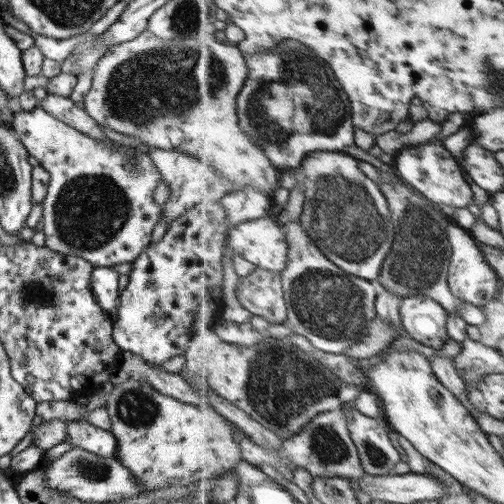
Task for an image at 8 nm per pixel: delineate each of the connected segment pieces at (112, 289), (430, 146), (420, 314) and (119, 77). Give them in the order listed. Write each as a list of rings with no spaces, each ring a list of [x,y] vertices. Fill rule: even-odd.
[[[94,267],[91,274],[91,287],[98,304],[108,318],[116,319],[118,300],[118,276],[112,267]]]
[[[444,141],[410,146],[395,157],[393,166],[397,166],[400,177],[409,182],[436,206],[448,205],[455,208],[467,208],[474,203],[474,190],[466,178],[461,163],[444,146]]]
[[[412,294],[404,298],[401,315],[405,330],[422,345],[439,350],[450,341],[450,312],[440,301]]]
[[[146,29],[140,33],[140,36],[128,42],[114,45],[108,49],[104,56],[100,57],[100,62],[94,68],[92,88],[84,98],[84,108],[87,114],[95,120],[98,125],[102,125],[106,130],[113,130],[120,134],[128,135],[132,138],[138,138],[145,149],[162,149],[162,150],[176,150],[183,152],[196,160],[201,160],[202,164],[213,164],[215,170],[219,171],[219,175],[235,182],[238,191],[246,185],[256,186],[264,195],[270,198],[276,198],[280,191],[280,177],[282,171],[268,158],[267,152],[263,148],[258,148],[258,144],[250,142],[248,134],[242,130],[240,126],[240,118],[236,112],[236,100],[239,99],[244,88],[247,87],[249,80],[250,68],[248,68],[248,61],[243,53],[243,49],[239,46],[234,46],[229,42],[223,42],[218,35],[198,35],[192,38],[179,39],[163,39],[156,36],[153,32]]]

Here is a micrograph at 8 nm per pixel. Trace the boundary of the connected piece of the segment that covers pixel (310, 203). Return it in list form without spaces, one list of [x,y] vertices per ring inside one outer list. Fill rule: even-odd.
[[[314,151],[306,157],[302,166],[288,170],[286,180],[288,188],[303,184],[308,190],[302,223],[312,240],[346,272],[371,281],[378,280],[386,267],[387,258],[393,253],[399,230],[393,221],[393,212],[386,194],[379,183],[364,172],[361,161],[345,151]]]

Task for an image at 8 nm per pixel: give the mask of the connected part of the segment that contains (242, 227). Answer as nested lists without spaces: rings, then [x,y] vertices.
[[[266,216],[237,224],[229,231],[228,243],[236,255],[250,260],[260,268],[283,274],[289,267],[288,233],[277,217]]]

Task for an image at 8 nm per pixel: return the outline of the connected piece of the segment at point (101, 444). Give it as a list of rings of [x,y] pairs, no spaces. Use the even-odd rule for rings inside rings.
[[[68,421],[65,440],[100,456],[115,458],[116,437],[109,430],[98,428],[88,421]]]

